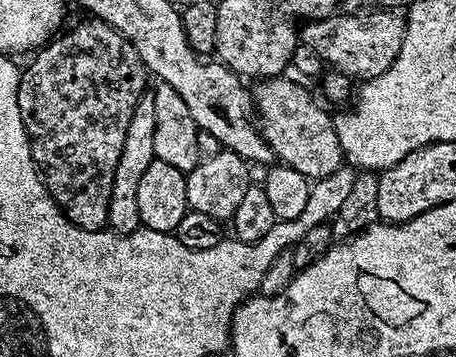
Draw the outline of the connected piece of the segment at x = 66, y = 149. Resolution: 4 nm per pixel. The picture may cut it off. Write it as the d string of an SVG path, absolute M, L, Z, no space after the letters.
M85 20L89 21L79 22L74 29L67 30L68 28L66 28L64 32L54 36L52 40L32 54L33 62L21 69L21 82L17 98L19 99L19 115L23 119L23 127L31 147L31 155L47 191L53 196L55 203L64 211L71 223L75 223L87 231L95 231L96 229L105 229L109 224L107 207L111 199L111 179L115 179L115 163L119 163L119 155L123 151L123 138L127 136L127 126L131 123L131 114L135 111L135 103L139 103L139 99L147 92L147 85L145 85L147 70L143 59L139 59L139 51L135 51L133 44L122 33L112 29L105 21Z

